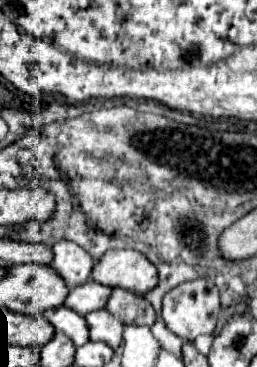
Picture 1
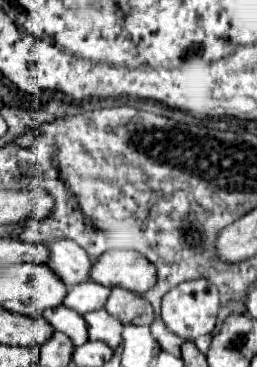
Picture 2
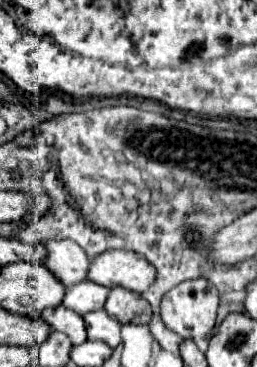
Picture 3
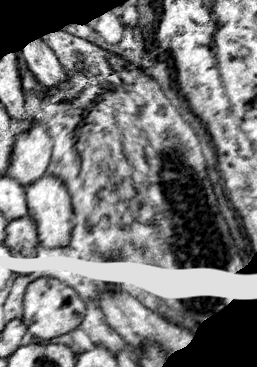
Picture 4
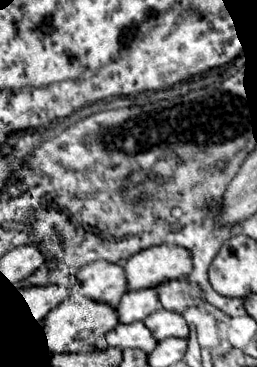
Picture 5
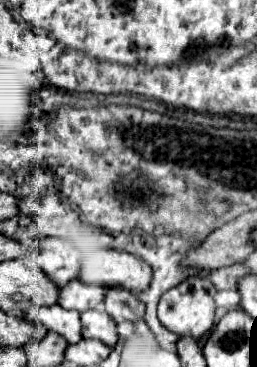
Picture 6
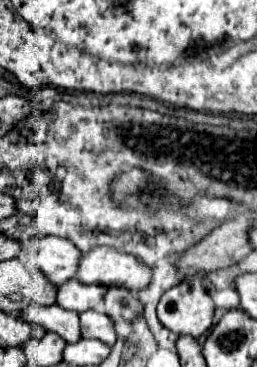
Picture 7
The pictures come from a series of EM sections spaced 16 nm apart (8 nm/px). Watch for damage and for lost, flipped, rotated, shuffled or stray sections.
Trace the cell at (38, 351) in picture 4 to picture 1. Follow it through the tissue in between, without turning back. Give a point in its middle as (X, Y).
(241, 341)

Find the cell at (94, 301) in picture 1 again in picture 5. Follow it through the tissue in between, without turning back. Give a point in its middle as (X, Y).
(135, 307)

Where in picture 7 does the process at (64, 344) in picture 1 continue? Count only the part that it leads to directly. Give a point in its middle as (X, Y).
(46, 352)

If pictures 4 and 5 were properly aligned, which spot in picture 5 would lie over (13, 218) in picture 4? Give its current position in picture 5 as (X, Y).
(159, 302)

